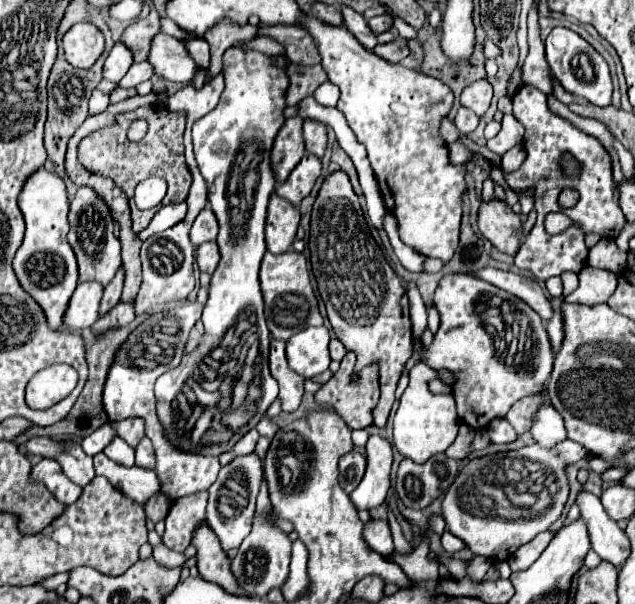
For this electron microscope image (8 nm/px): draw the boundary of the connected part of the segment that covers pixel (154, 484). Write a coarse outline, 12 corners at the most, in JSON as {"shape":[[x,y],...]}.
{"shape":[[97,453],[95,471],[137,503],[159,491],[155,471]]}

